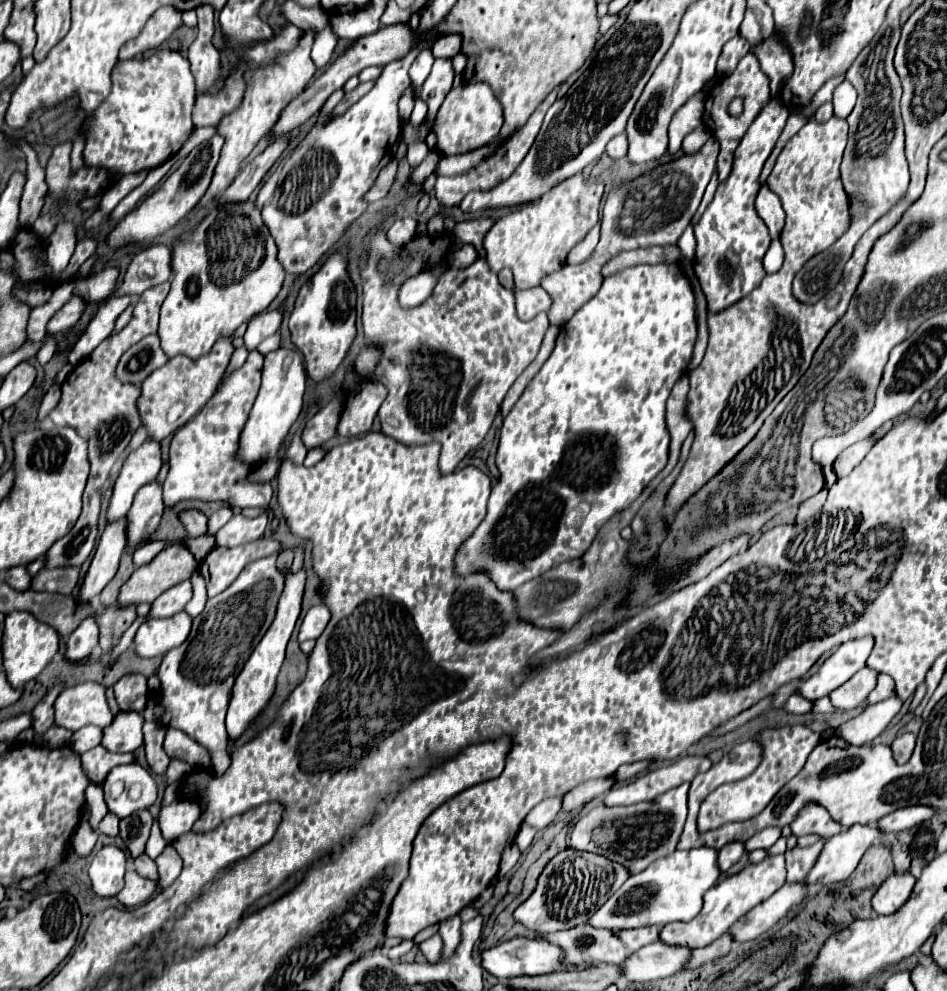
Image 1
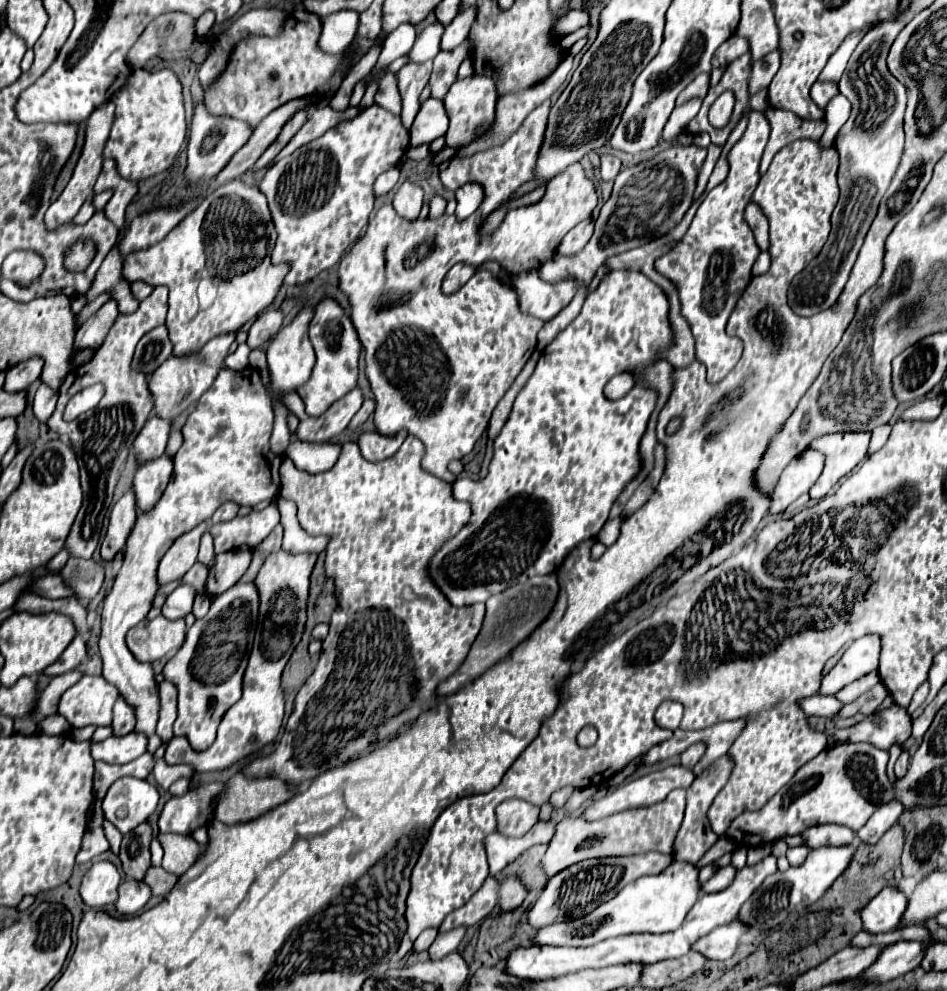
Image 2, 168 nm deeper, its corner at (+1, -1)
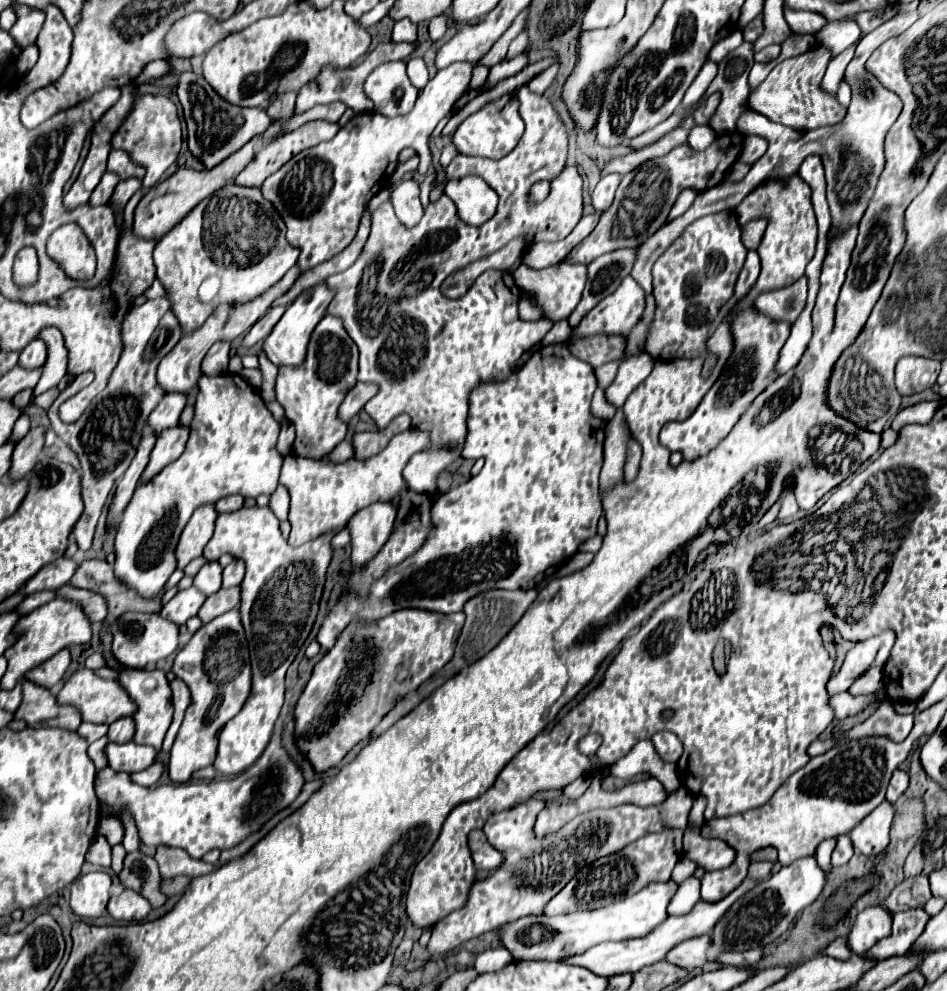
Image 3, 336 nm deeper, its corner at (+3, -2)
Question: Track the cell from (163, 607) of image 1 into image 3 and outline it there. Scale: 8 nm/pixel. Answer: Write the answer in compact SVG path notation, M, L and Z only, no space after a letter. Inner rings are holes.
M190 586L188 590L180 590L160 612L160 616L164 616L166 620L174 622L174 624L186 624L192 616L198 614L198 610L202 608L202 604L206 602L206 596Z

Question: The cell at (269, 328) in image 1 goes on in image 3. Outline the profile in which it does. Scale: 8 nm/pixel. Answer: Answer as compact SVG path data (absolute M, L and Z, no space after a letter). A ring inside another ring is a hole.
M280 306L270 308L268 314L264 314L264 316L250 328L250 332L248 332L246 338L244 338L244 346L250 348L250 346L258 344L260 340L264 340L264 338L272 332L272 328L276 326L276 322L280 320L282 314L284 314L284 308L280 308Z

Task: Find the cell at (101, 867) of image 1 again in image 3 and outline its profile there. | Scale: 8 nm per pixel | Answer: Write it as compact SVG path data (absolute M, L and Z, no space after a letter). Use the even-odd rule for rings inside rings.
M90 872L80 876L70 886L70 908L80 918L98 918L110 898L110 876L104 872Z

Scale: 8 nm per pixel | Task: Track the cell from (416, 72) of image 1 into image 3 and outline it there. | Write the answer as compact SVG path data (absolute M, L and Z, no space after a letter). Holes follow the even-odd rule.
M404 62L376 66L364 82L364 94L374 102L374 112L386 118L408 114L418 98L418 90L406 76Z

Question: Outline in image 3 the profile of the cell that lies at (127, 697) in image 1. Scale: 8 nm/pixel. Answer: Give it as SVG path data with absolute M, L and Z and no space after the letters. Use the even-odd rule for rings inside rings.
M124 718L124 720L116 720L114 724L110 724L108 730L108 740L116 742L116 744L126 744L134 738L134 720L132 718Z

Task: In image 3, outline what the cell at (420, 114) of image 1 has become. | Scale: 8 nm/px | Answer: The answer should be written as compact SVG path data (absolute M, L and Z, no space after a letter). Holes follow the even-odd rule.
M412 56L408 60L408 78L418 90L422 90L428 84L428 70L426 70L426 64L422 58Z

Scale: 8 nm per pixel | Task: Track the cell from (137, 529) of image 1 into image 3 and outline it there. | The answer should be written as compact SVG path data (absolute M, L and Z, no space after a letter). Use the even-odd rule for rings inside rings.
M176 424L174 428L166 428L166 430L162 430L158 434L156 446L154 446L150 462L148 462L148 468L144 470L144 476L140 478L140 482L150 480L152 476L156 476L156 472L160 472L160 468L170 464L172 460L176 460L184 452L184 446L186 446L186 440L188 440L188 432L190 432L188 426Z

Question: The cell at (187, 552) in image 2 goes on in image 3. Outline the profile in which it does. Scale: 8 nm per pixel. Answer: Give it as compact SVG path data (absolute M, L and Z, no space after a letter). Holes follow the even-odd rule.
M204 504L204 506L196 508L196 512L192 514L190 522L186 524L186 528L180 536L180 544L176 548L178 568L184 568L190 560L202 556L204 546L208 544L208 540L214 534L216 518L218 518L218 512L216 512L214 504Z

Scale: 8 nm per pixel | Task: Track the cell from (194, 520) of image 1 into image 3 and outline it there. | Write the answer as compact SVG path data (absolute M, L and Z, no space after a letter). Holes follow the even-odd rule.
M206 562L204 568L196 574L194 586L200 588L200 592L204 592L206 596L216 594L222 586L222 568L220 568L220 564L218 562Z

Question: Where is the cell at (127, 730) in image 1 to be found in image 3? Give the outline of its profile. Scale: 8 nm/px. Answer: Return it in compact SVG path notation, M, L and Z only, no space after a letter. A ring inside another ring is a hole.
M128 742L128 744L108 744L106 756L112 770L132 774L152 766L158 752L152 746L140 746L136 742Z

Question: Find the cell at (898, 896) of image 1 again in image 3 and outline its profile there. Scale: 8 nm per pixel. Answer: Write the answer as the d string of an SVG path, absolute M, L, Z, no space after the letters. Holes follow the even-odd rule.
M882 906L860 912L852 926L852 932L848 934L848 948L852 950L852 954L864 956L876 942L890 936L890 924L892 914Z

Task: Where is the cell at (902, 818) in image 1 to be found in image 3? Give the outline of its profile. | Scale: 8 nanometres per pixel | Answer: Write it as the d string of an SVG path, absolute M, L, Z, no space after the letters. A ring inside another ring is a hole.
M886 800L874 808L856 828L850 832L854 850L862 854L882 854L890 844L890 822L894 816L894 806Z

